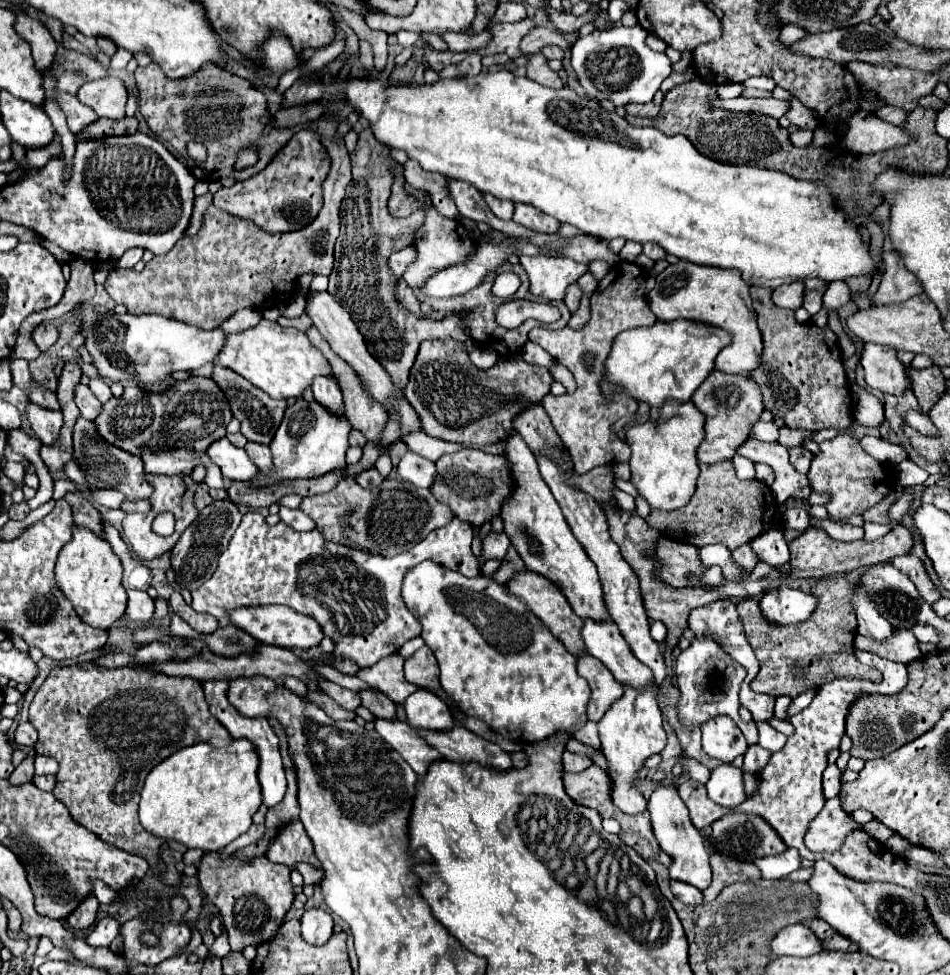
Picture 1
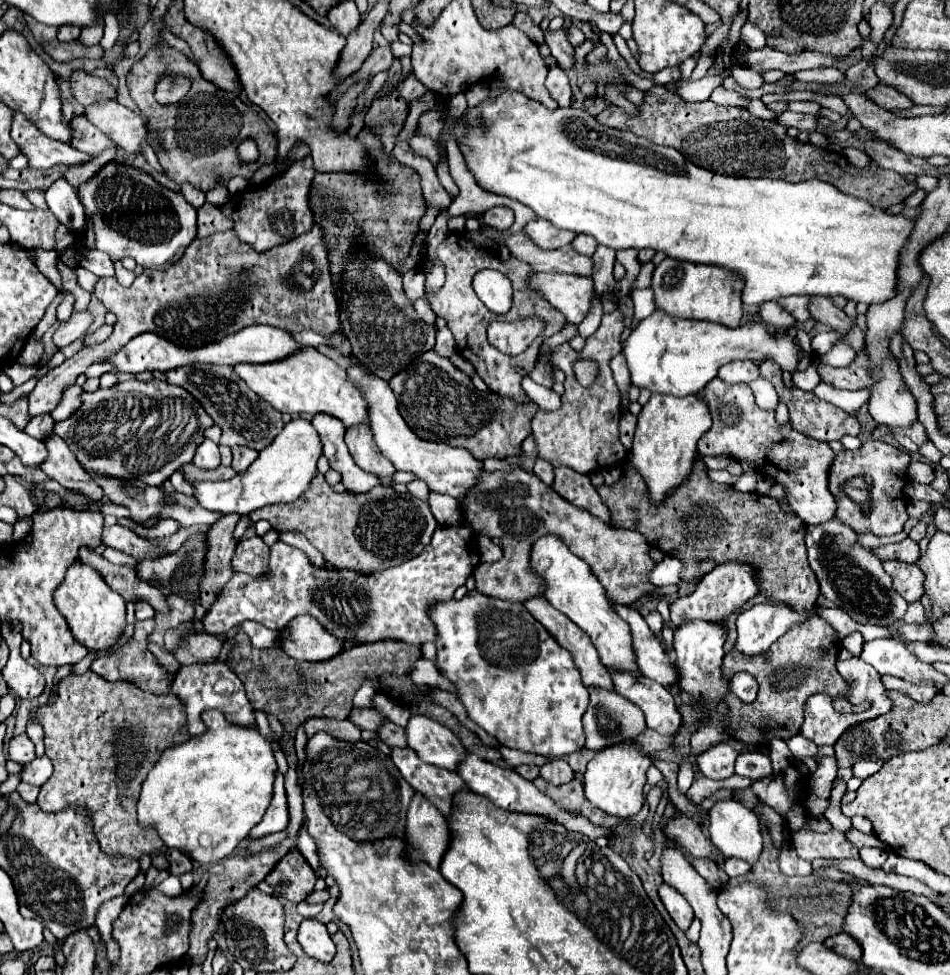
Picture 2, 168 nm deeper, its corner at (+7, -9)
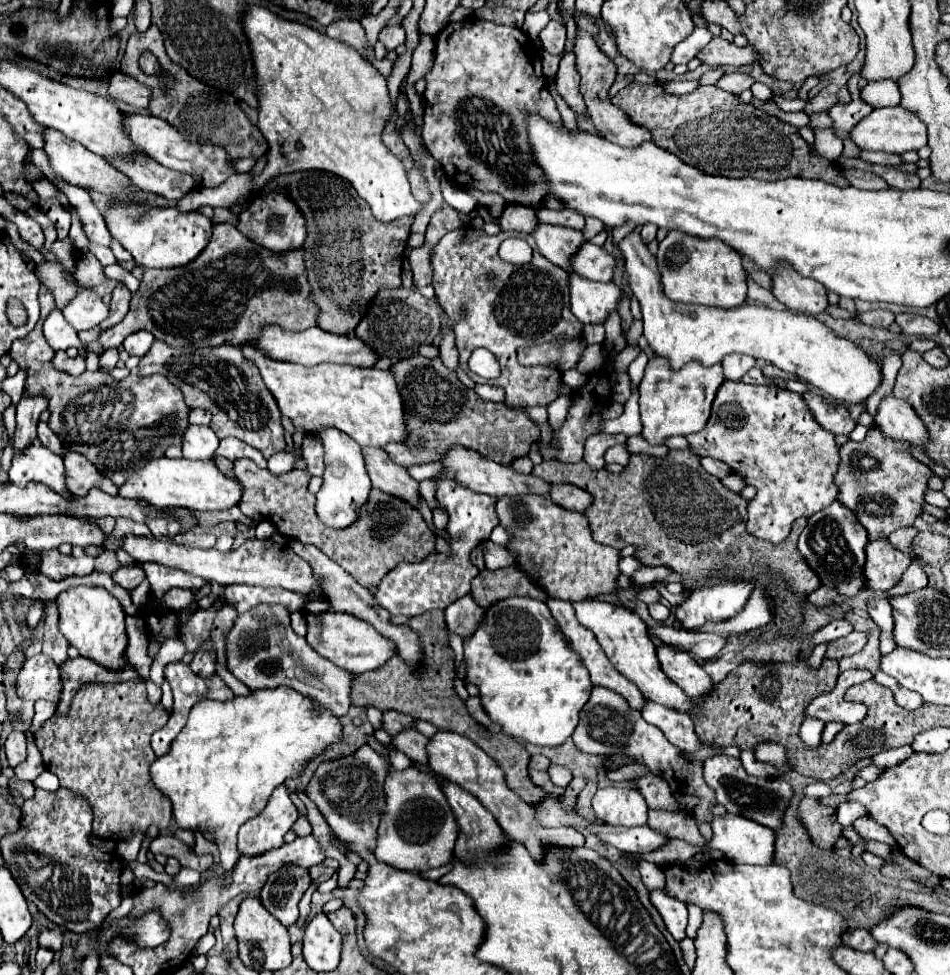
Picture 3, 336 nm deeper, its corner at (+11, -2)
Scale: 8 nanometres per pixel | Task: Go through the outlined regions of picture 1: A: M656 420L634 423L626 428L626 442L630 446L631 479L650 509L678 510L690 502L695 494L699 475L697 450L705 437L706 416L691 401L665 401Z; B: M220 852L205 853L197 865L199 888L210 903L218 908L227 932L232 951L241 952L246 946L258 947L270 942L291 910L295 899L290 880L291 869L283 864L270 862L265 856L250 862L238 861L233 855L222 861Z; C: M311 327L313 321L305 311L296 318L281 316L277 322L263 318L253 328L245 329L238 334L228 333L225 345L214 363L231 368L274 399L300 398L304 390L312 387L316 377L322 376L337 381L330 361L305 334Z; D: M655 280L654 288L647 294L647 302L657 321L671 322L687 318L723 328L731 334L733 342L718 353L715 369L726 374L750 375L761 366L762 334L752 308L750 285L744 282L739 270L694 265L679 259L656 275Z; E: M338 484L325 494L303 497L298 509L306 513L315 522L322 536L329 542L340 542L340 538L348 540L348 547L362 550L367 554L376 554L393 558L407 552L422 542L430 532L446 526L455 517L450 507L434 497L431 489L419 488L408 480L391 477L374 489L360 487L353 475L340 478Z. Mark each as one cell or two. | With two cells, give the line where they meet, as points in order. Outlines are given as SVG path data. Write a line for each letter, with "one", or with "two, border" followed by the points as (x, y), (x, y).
A: one
B: one
C: two, border (277, 320), (283, 326), (292, 326), (304, 332)
D: one
E: one

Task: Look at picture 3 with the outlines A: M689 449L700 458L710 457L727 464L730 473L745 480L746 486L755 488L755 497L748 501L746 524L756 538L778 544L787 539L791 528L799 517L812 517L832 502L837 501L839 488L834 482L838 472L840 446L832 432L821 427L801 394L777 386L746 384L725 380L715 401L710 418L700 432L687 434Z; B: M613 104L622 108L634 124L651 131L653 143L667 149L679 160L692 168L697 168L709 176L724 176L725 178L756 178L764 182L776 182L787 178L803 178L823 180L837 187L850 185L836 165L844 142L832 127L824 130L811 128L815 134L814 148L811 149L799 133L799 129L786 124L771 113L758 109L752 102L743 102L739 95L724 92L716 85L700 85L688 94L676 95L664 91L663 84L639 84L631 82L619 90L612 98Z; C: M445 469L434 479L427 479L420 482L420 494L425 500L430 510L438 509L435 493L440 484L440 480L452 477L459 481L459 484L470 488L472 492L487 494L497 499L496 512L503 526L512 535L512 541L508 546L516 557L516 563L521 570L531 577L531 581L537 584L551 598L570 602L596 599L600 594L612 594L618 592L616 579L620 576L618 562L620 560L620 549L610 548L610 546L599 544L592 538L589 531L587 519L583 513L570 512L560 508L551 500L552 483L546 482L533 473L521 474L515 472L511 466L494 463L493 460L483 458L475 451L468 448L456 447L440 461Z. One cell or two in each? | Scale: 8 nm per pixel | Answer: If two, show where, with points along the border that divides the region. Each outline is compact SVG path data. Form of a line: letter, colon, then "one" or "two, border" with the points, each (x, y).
A: one
B: two, border (812, 150), (826, 160), (835, 163)
C: two, border (549, 495), (526, 494), (517, 497), (505, 495), (497, 499)

